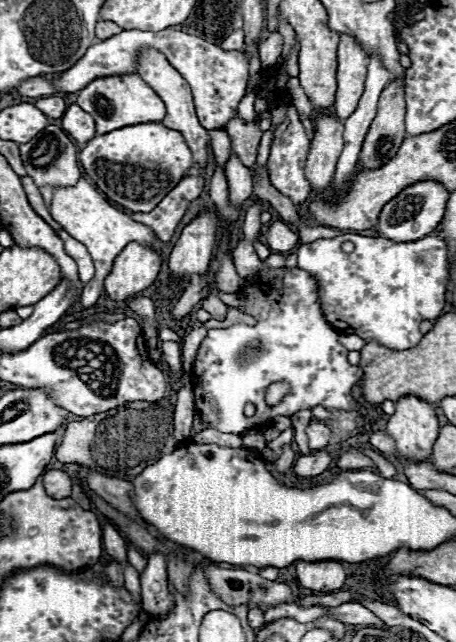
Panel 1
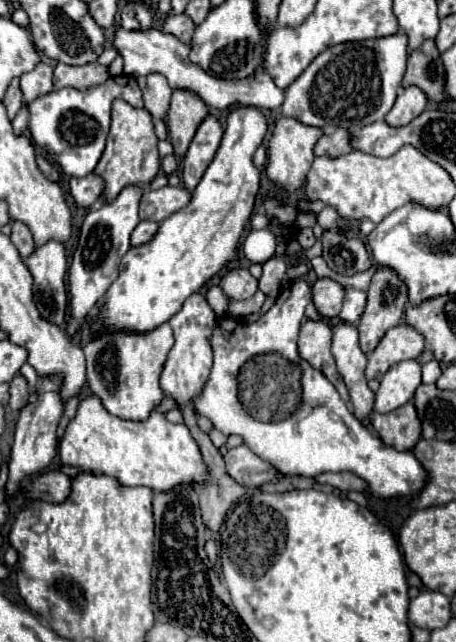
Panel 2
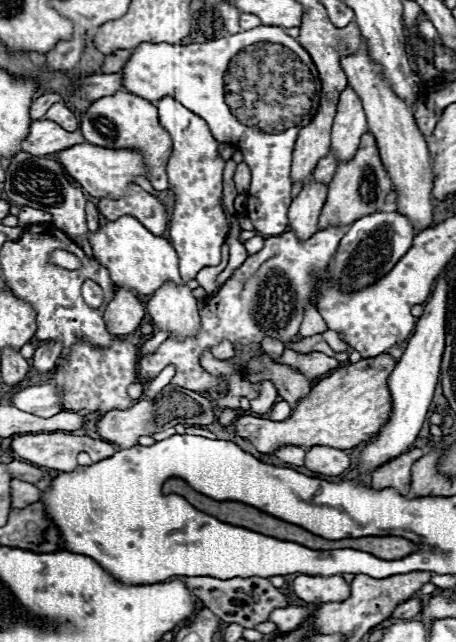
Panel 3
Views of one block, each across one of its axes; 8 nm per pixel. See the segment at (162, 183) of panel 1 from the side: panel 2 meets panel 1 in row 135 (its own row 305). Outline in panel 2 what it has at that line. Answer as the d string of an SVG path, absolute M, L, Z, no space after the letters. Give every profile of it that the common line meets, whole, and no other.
M240 106L228 114L222 144L196 186L192 202L166 218L148 244L126 252L118 280L98 306L94 330L148 332L168 322L184 300L198 292L234 256L260 188L260 172L252 164L252 154L262 144L264 134L266 118L256 108Z

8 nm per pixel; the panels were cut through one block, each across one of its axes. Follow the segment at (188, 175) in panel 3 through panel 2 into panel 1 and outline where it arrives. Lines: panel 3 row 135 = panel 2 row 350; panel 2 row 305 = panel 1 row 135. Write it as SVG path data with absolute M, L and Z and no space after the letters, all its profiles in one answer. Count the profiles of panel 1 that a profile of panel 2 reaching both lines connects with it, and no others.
M142 48L140 54L138 54L138 60L136 60L138 68L138 76L148 84L152 86L152 90L156 90L156 94L164 100L166 104L166 116L162 120L164 126L172 128L172 130L178 130L182 132L186 144L190 146L192 154L194 154L194 162L200 166L200 168L206 168L208 164L208 152L206 152L206 144L210 144L210 136L208 136L208 130L200 126L198 118L196 118L196 112L194 112L194 102L192 102L192 92L190 92L190 86L188 82L184 82L184 78L168 64L168 60L164 58L164 54L160 54L158 50L152 50L152 48Z

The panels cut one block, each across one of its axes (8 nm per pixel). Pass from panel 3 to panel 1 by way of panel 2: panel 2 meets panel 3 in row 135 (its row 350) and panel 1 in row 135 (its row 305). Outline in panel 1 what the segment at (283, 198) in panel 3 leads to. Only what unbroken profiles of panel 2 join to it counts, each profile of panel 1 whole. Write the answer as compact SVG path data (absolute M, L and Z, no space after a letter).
M292 114L292 122L288 122L288 118L286 118L282 122L282 126L276 128L274 140L272 140L270 158L268 158L266 166L270 170L270 182L272 182L272 186L278 192L282 192L284 196L290 196L294 204L302 204L310 196L310 192L312 192L310 182L304 176L304 164L306 164L308 150L310 150L310 138L306 134L306 128L298 120L298 114Z

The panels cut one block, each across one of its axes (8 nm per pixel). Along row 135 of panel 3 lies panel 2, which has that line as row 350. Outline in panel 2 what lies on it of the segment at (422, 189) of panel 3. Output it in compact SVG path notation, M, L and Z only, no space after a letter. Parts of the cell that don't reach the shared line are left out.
M398 324L392 326L380 344L374 348L374 352L368 356L368 366L366 366L366 378L374 380L380 378L392 364L418 358L424 350L424 336L408 326L408 324Z

